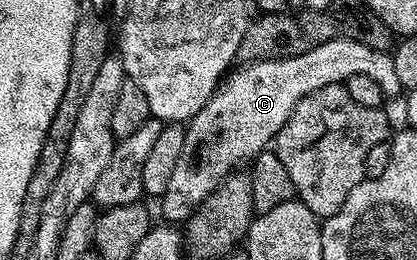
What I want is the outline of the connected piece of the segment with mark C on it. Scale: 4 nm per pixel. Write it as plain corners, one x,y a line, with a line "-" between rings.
352,38
325,40
325,44
317,44
317,48
309,52
301,52
301,56
249,62
238,68
240,70
236,69
211,95
201,112
186,123
185,148
181,148
169,188
165,188
161,199
168,223
186,223
207,197
238,171
235,169
242,162
250,163
268,149
289,120
293,108
297,108
305,96
326,86
345,84
349,76
371,77
384,96
401,90
390,53
374,50

